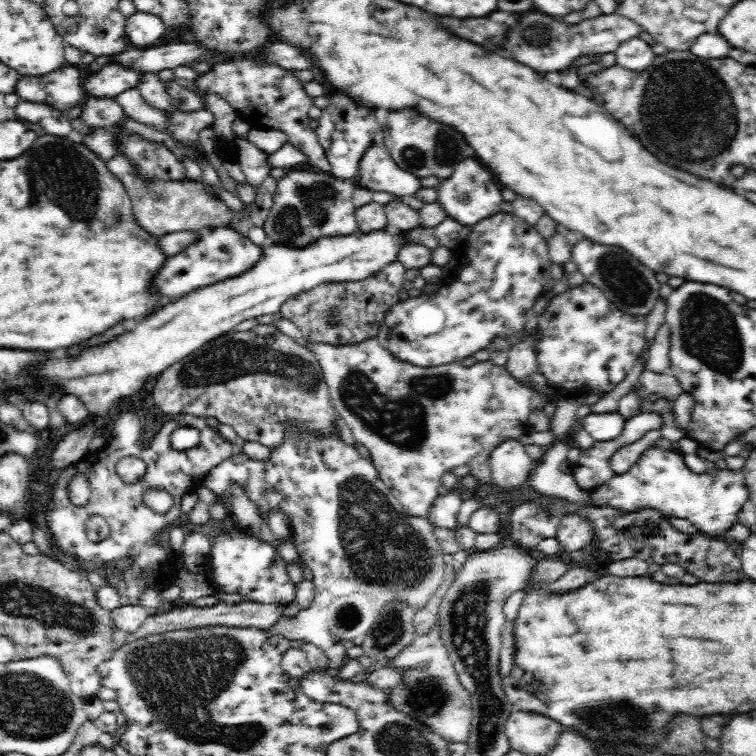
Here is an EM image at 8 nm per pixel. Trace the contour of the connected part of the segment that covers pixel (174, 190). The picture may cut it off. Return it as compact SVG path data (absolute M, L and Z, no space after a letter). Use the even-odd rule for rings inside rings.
M114 142L116 156L106 162L108 170L118 178L130 200L132 200L132 212L136 218L136 224L148 232L148 236L166 236L166 234L178 234L178 232L204 232L210 228L228 228L234 216L234 210L230 210L220 198L214 198L210 190L206 190L206 184L194 182L194 180L154 180L154 178L142 178L138 168L128 160L128 156L120 150L120 144Z

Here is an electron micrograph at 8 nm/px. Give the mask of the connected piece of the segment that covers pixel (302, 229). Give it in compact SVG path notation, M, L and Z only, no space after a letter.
M292 170L278 180L274 204L264 222L264 232L272 244L286 248L308 248L324 236L352 236L360 232L356 208L352 204L354 186L350 180L340 180L318 170Z

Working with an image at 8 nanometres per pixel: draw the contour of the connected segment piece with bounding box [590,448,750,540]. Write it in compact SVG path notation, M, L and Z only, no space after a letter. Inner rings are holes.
M648 448L640 460L622 476L614 476L602 486L596 486L590 492L590 500L596 508L614 508L622 512L638 512L654 508L666 518L676 516L692 522L700 534L710 538L726 538L726 532L738 524L738 514L748 502L748 478L742 470L724 470L714 466L708 472L692 472L680 452Z

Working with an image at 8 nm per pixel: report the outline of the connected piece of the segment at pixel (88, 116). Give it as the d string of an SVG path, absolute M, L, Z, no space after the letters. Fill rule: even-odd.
M86 98L82 110L82 118L92 128L118 128L124 118L128 118L126 110L116 102L116 98Z

